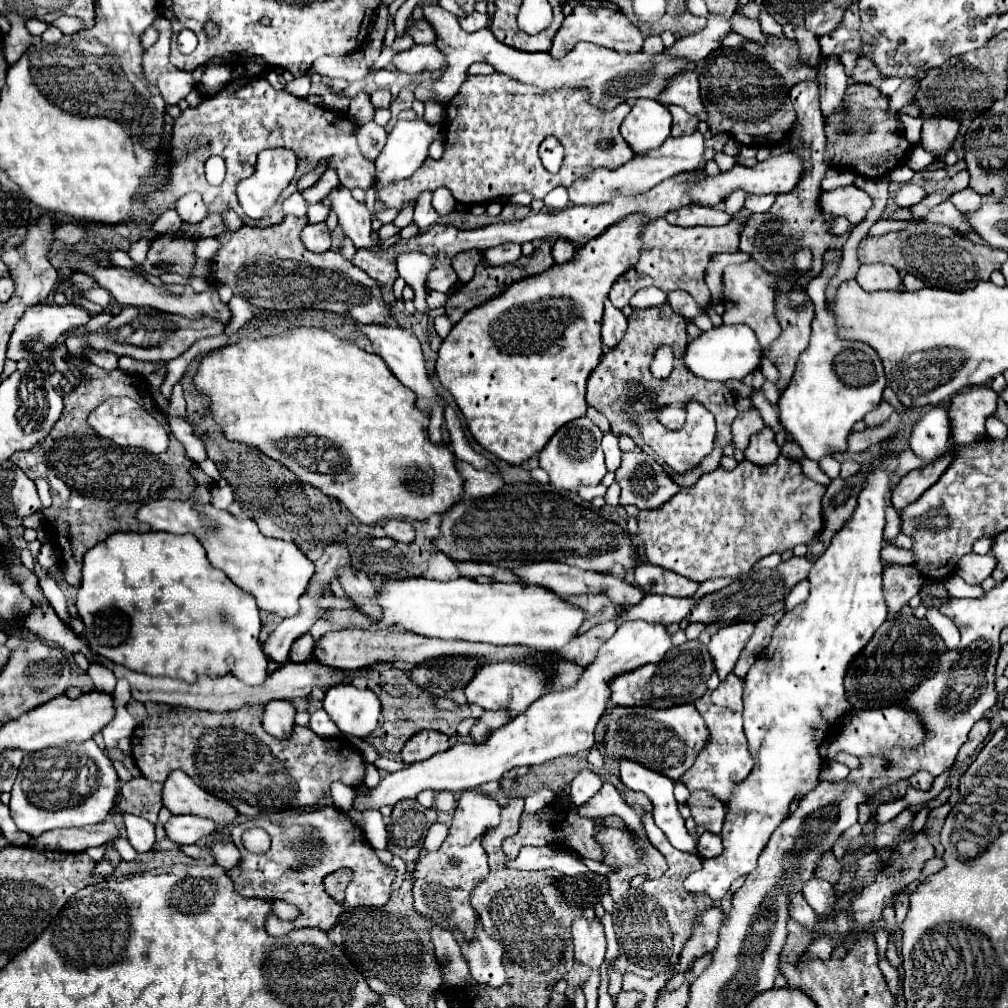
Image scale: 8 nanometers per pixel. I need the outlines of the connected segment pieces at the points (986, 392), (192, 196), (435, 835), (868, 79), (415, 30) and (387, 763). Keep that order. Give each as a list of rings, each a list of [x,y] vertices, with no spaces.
[[[971,388],[951,398],[947,406],[951,438],[955,444],[971,444],[985,438],[985,418],[997,408],[997,394],[989,388]]]
[[[189,192],[189,194],[181,196],[177,200],[175,210],[177,210],[177,214],[181,216],[183,222],[195,222],[197,224],[207,216],[207,206],[203,204],[199,192]]]
[[[435,822],[435,824],[429,828],[429,832],[427,832],[425,848],[427,848],[427,850],[437,850],[437,846],[441,846],[445,838],[447,838],[447,826]]]
[[[859,56],[857,60],[857,66],[853,68],[853,74],[851,74],[853,82],[861,82],[861,84],[873,84],[875,80],[881,78],[881,74],[877,74],[877,68],[873,66],[873,62],[865,56]]]
[[[417,20],[409,32],[411,32],[415,44],[433,44],[437,40],[437,34],[427,20]]]
[[[380,757],[376,760],[374,764],[378,769],[383,769],[388,772],[396,772],[403,768],[408,767],[408,764],[404,762],[397,762],[386,757]]]

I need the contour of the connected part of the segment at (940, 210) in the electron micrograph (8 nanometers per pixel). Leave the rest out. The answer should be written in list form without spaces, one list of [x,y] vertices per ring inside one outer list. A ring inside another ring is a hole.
[[[949,200],[941,202],[939,206],[935,206],[935,208],[923,218],[923,222],[937,222],[937,224],[949,226],[949,228],[953,228],[953,230],[957,230],[957,232],[967,232],[967,230],[971,230],[969,224],[965,222],[965,218],[961,218],[959,210],[957,210]]]

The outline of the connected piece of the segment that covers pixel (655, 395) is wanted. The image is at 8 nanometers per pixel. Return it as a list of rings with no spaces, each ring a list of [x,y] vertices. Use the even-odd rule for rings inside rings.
[[[667,302],[661,304],[661,306],[647,308],[647,310],[633,310],[633,314],[629,316],[629,328],[627,328],[623,340],[613,350],[603,354],[599,366],[591,372],[591,376],[587,380],[587,404],[597,408],[601,414],[607,416],[607,420],[611,422],[611,430],[615,434],[631,436],[635,440],[635,444],[647,454],[653,455],[655,453],[645,444],[641,434],[637,434],[637,426],[633,426],[633,418],[637,418],[637,414],[645,414],[645,410],[653,410],[657,414],[657,418],[683,418],[685,406],[691,400],[695,400],[695,402],[701,402],[715,416],[717,429],[715,447],[710,457],[704,459],[693,470],[682,474],[676,473],[663,460],[653,455],[655,460],[663,466],[672,479],[681,487],[689,487],[695,484],[702,474],[711,472],[719,467],[723,457],[723,448],[733,442],[731,440],[731,422],[737,416],[735,398],[733,398],[731,390],[723,382],[709,382],[709,380],[703,380],[703,378],[695,378],[685,368],[685,364],[681,360],[675,360],[675,366],[673,366],[673,372],[671,372],[669,378],[657,380],[657,378],[651,376],[649,362],[651,362],[655,350],[661,344],[667,344],[667,346],[671,346],[675,350],[683,350],[687,346],[685,326],[687,326],[685,318],[675,314]]]

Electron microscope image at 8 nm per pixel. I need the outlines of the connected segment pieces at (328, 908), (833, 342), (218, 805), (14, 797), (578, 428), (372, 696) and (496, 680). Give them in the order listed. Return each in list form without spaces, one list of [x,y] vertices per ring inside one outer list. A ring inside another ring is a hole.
[[[333,806],[279,818],[277,816],[261,816],[255,820],[245,818],[231,828],[231,840],[243,854],[241,862],[227,872],[235,884],[235,890],[245,896],[285,900],[299,908],[299,916],[295,920],[281,920],[277,916],[267,918],[265,928],[275,938],[295,928],[307,928],[307,926],[327,932],[335,926],[341,912],[347,912],[357,906],[385,906],[391,896],[391,882],[395,880],[397,870],[385,868],[377,858],[375,850],[361,834],[361,830],[353,826],[353,822]],[[249,824],[267,830],[267,834],[271,836],[271,848],[265,854],[253,854],[243,846],[241,836],[249,828]],[[291,866],[303,866],[303,870],[291,872],[289,870]],[[339,868],[353,870],[353,880],[345,890],[343,902],[333,900],[323,888],[323,878]]]
[[[839,260],[825,262],[819,276],[815,276],[807,286],[807,294],[815,304],[811,342],[797,362],[791,384],[781,392],[777,402],[781,426],[789,432],[791,440],[801,446],[803,454],[814,461],[847,452],[847,438],[853,424],[863,420],[863,416],[881,402],[881,392],[887,384],[877,352],[863,342],[853,342],[837,334],[835,314],[825,302],[825,288],[839,266]]]
[[[175,770],[163,782],[163,806],[171,814],[197,814],[205,818],[213,818],[219,824],[219,830],[229,826],[237,818],[237,810],[221,798],[199,788],[185,772]]]
[[[93,740],[29,754],[21,762],[9,802],[11,816],[21,832],[39,838],[55,828],[77,828],[105,820],[115,806],[119,778],[107,754]]]
[[[587,416],[567,422],[551,436],[547,446],[539,454],[539,464],[549,474],[551,484],[555,488],[577,490],[577,486],[581,484],[597,486],[601,482],[601,478],[607,474],[605,460],[603,460],[603,448],[601,448],[601,436],[603,432]]]
[[[353,684],[331,686],[323,698],[323,710],[337,724],[337,728],[343,736],[355,736],[355,738],[367,738],[379,726],[381,716],[383,716],[377,694],[371,690],[359,690]]]
[[[533,660],[493,662],[475,670],[473,678],[465,686],[465,696],[469,704],[477,704],[487,710],[511,710],[513,714],[521,714],[533,700],[543,696],[543,688],[547,686],[545,680],[547,678],[541,672],[541,666]]]

